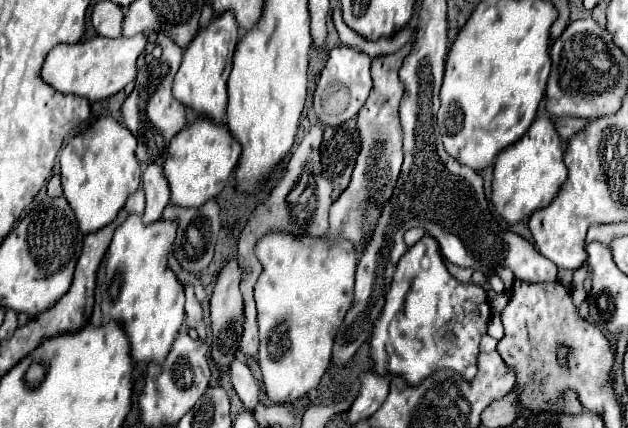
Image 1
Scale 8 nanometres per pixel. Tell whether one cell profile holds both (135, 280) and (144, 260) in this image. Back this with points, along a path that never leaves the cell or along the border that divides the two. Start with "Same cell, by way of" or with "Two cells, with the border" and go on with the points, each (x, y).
Same cell, by way of (149, 269)

